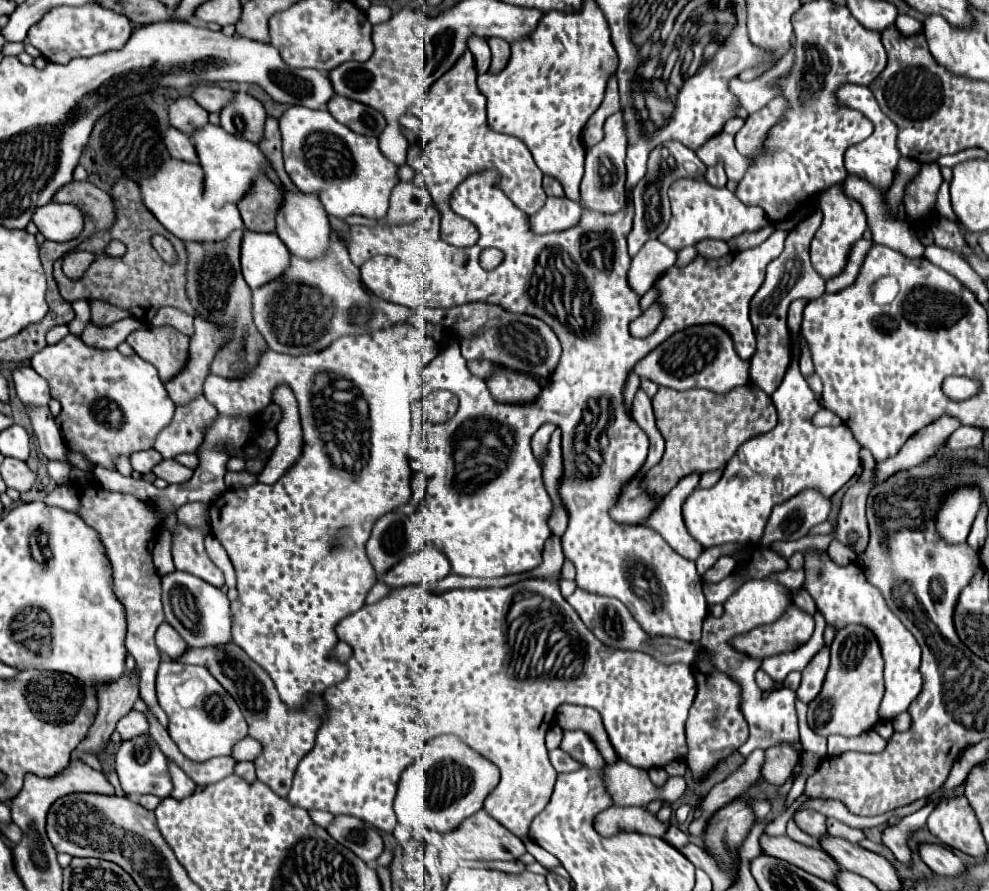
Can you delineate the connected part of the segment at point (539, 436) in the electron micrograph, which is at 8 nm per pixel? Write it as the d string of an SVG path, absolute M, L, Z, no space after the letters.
M543 424L541 428L539 428L539 432L535 432L535 436L533 436L533 454L535 454L535 458L537 458L537 462L543 466L543 460L545 460L545 456L547 456L547 446L549 446L549 440L551 440L551 434L553 434L553 430L555 430L557 426L553 426L553 424Z

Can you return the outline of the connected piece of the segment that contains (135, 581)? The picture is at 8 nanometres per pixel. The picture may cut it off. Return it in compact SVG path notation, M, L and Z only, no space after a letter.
M99 486L79 488L79 498L83 506L77 514L91 528L99 532L113 566L115 596L125 606L125 614L127 614L125 646L127 646L127 652L135 658L137 668L141 672L139 698L147 704L149 712L159 720L159 724L167 728L167 714L161 710L155 696L155 672L161 662L161 654L155 646L155 630L165 620L163 606L161 606L159 576L151 558L151 550L155 544L155 528L157 528L155 512L151 506L147 506L145 502L137 500L131 494L111 494Z

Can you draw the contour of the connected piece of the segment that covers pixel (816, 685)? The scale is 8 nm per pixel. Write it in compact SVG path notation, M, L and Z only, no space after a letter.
M821 648L821 652L801 672L803 678L801 678L801 686L797 690L797 698L801 702L809 704L821 692L827 666L829 666L829 648Z

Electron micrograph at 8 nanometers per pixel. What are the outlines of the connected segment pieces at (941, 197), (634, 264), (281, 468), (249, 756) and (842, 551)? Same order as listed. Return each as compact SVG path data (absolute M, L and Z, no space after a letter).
M944 181L939 188L936 200L936 210L941 216L952 220L957 224L961 224L955 215L955 212L953 212L953 208L951 208L949 182Z
M658 239L647 241L640 251L631 259L627 280L631 288L643 296L659 276L663 276L677 256Z
M281 385L273 392L273 402L281 408L283 418L275 426L279 442L267 460L265 470L259 474L259 482L263 484L277 482L303 454L303 430L295 394L291 388Z
M245 736L245 738L233 748L233 758L235 758L237 762L247 762L247 760L253 762L261 752L263 752L261 742L255 740L255 738L251 738L251 736Z
M833 538L833 540L831 540L831 544L829 544L827 552L829 552L831 560L837 560L837 564L849 564L849 562L855 562L855 560L857 560L857 554L855 554L855 552L851 552L851 548L847 548L847 546L839 544L839 540L837 540L837 538Z

